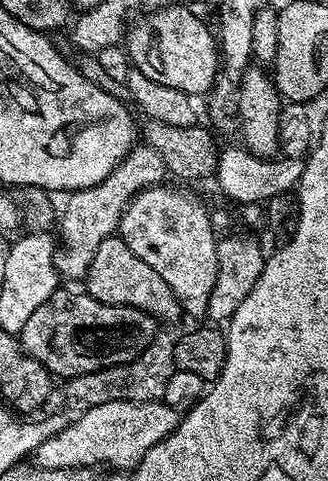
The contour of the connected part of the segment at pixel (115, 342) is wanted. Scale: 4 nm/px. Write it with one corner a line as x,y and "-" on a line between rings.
58,288
28,318
27,324
23,324
19,335
21,347
25,349
27,356
39,360
39,364
46,366
50,374
58,379
70,380
77,378
81,374
93,373
105,367
125,364
136,359
159,332
157,319
142,310
137,314
133,314
133,306
131,306
129,316
135,316
135,318
133,320
129,318
130,327
114,328
114,337
105,338
105,342
109,342
109,350
99,348
99,352
97,352
97,348
91,350
91,346
83,346
83,344
87,344
85,340
77,340
77,330
85,326
85,312
123,312
123,306
116,306
114,310
109,310
109,304
103,304
87,293
78,292
76,294
73,290

